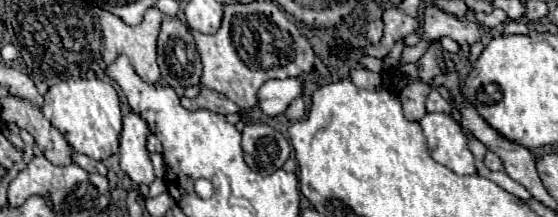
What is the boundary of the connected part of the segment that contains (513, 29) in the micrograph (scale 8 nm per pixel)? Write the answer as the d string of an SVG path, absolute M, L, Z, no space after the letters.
M510 20L504 26L504 34L528 34L528 24L524 20Z

